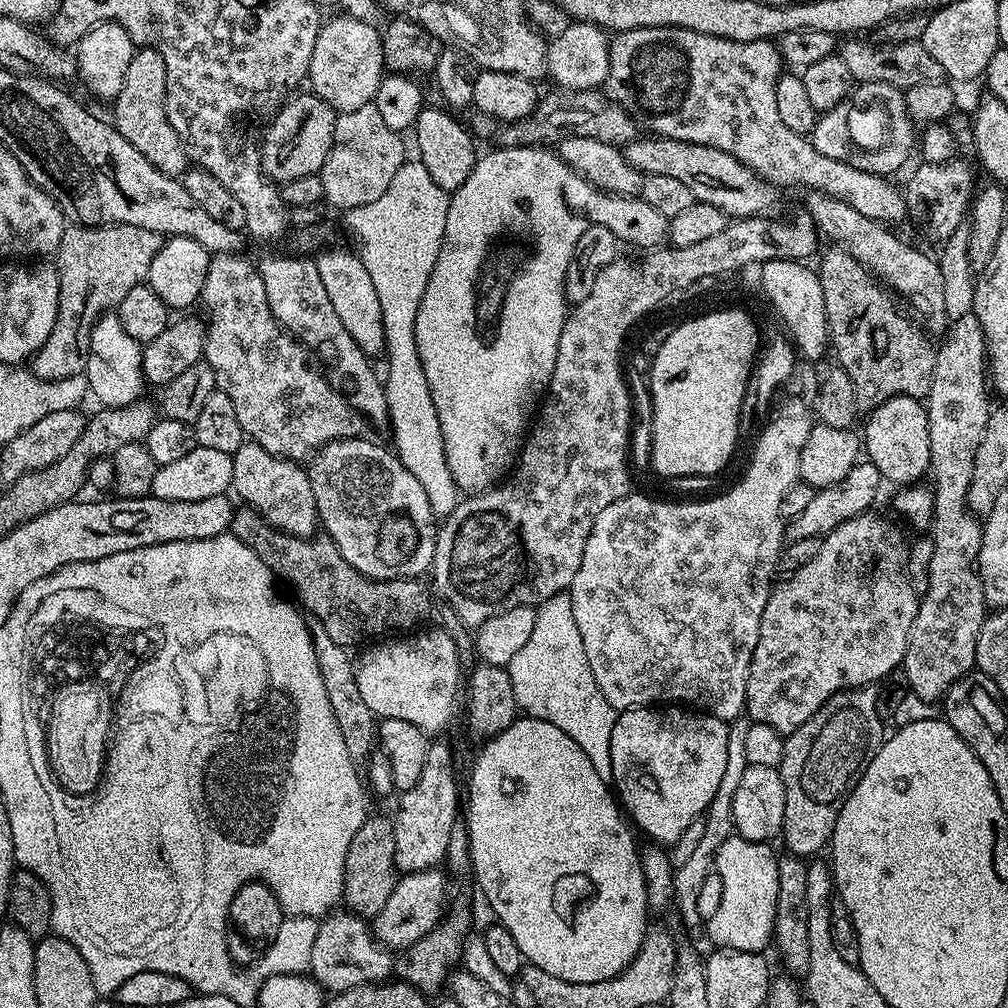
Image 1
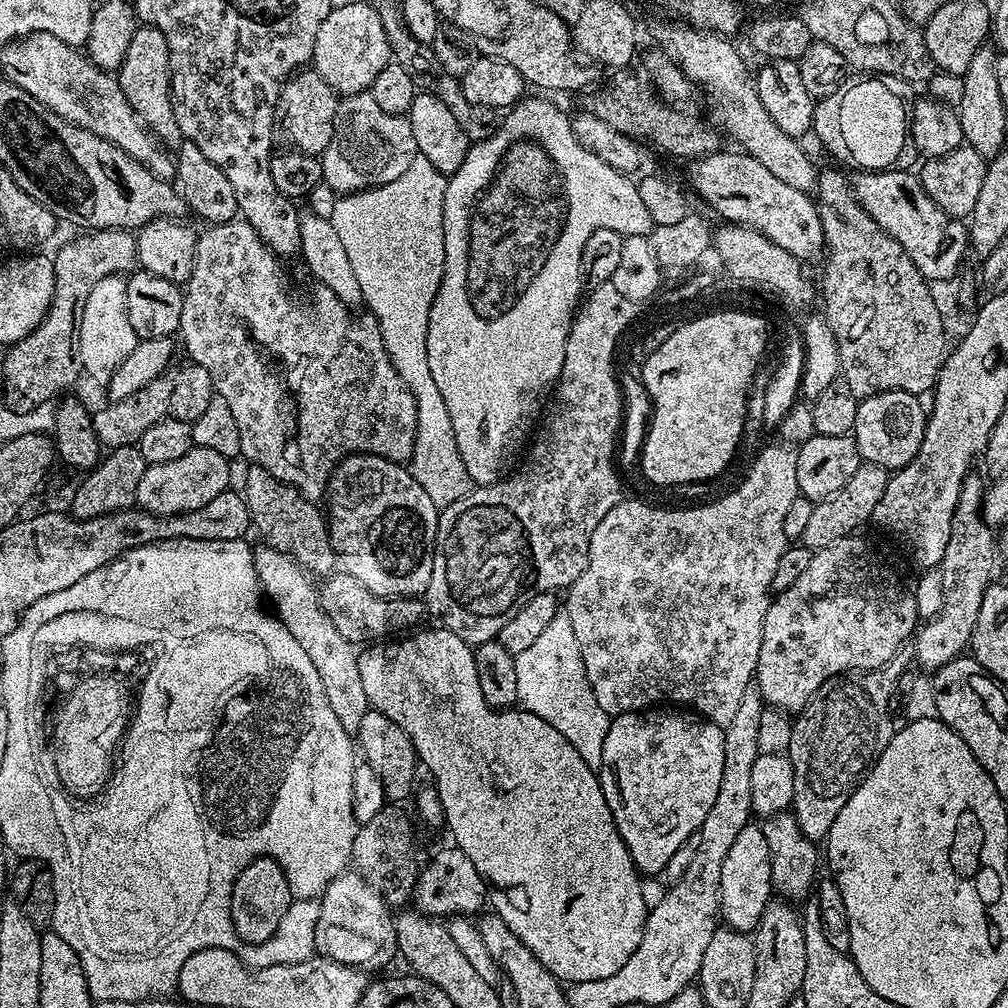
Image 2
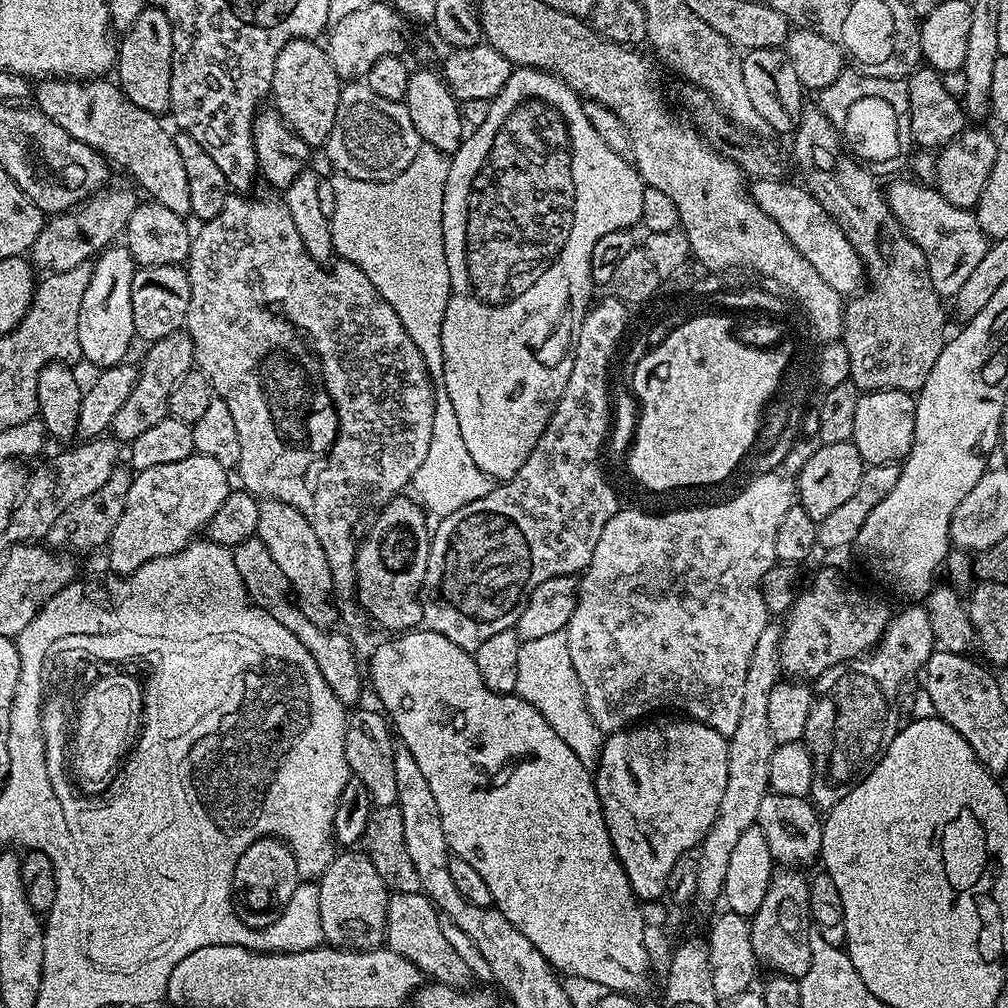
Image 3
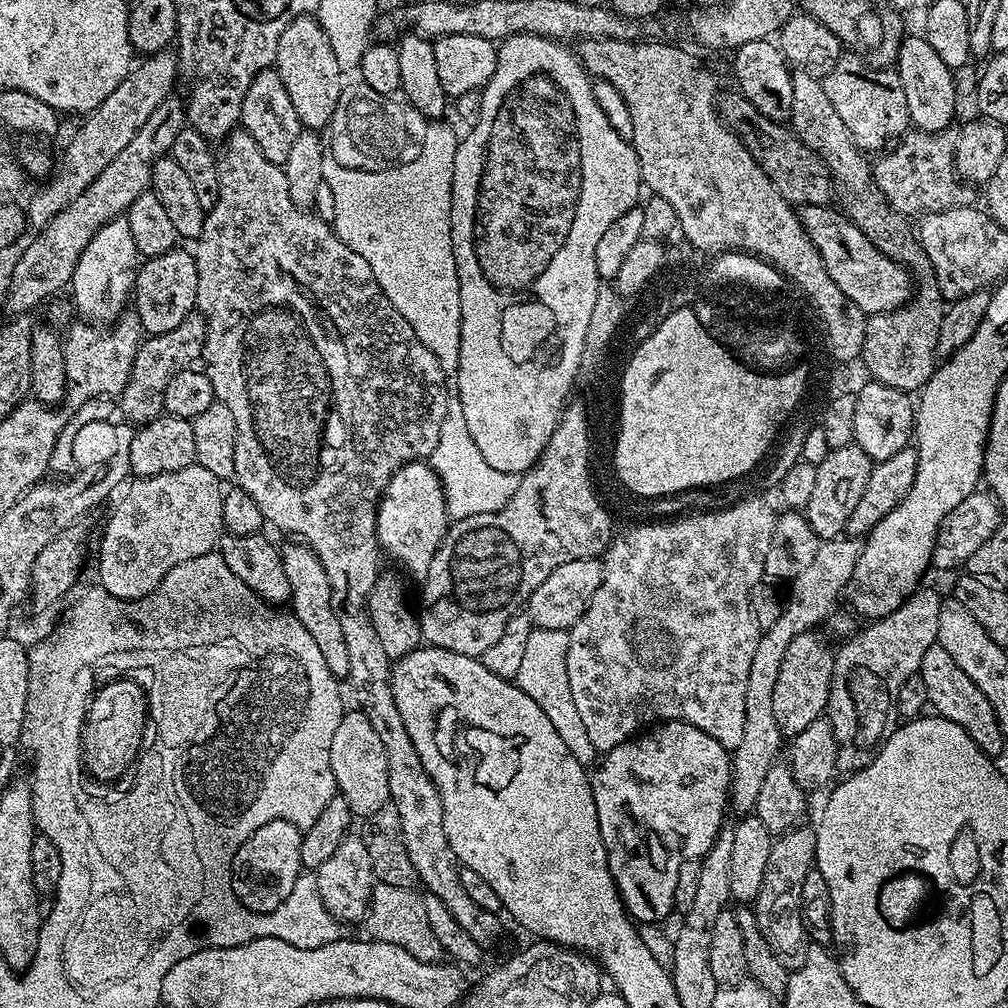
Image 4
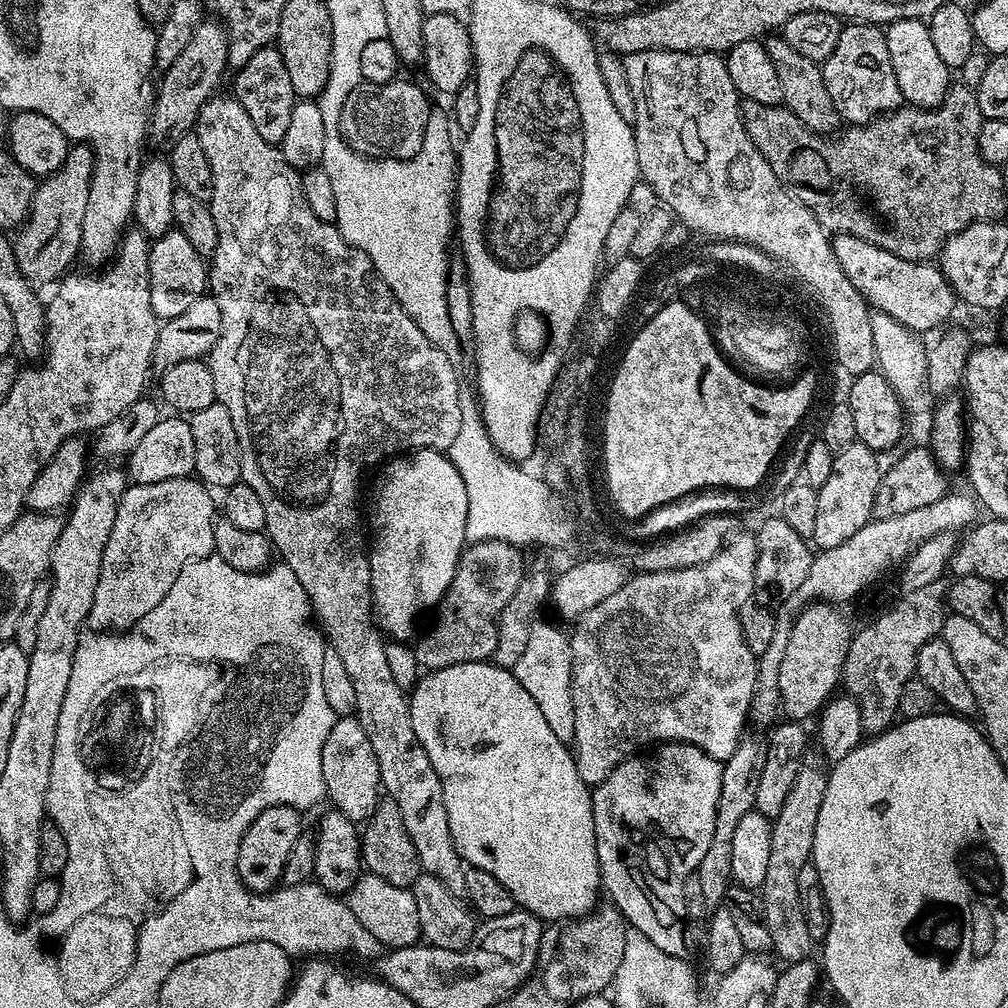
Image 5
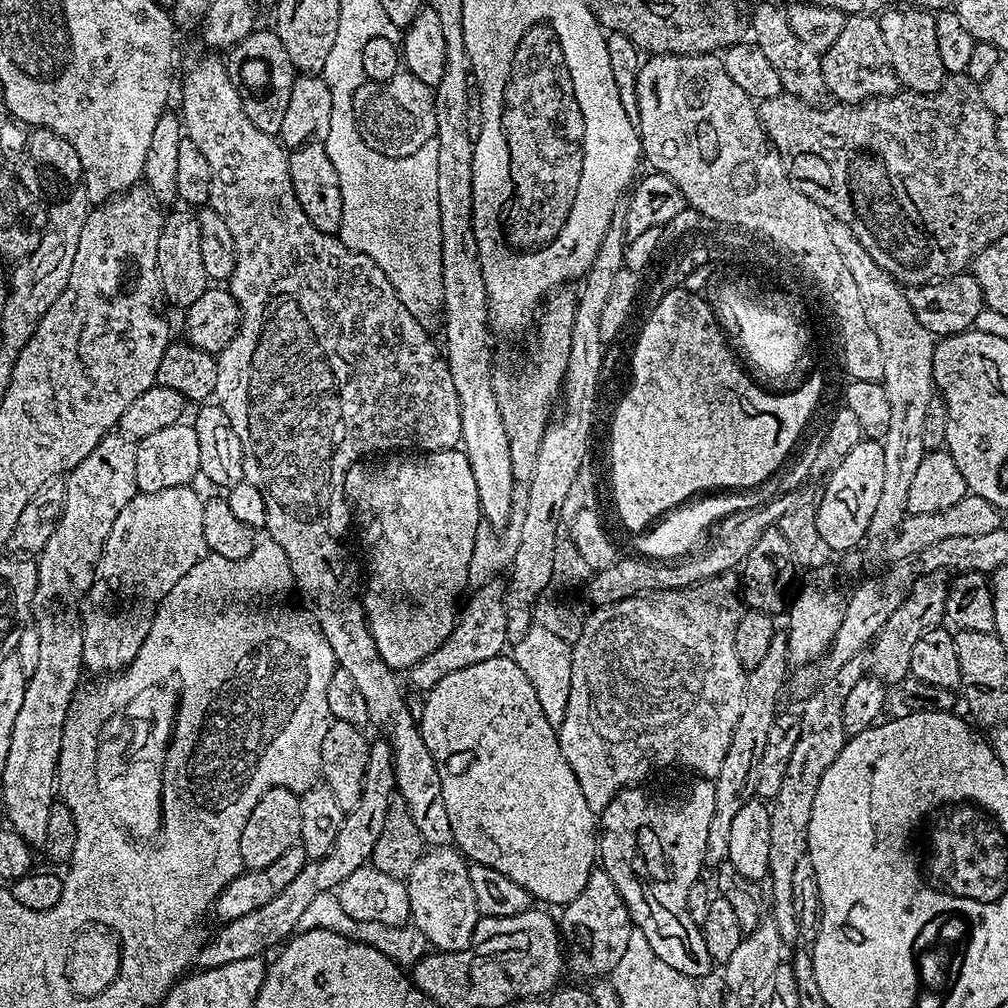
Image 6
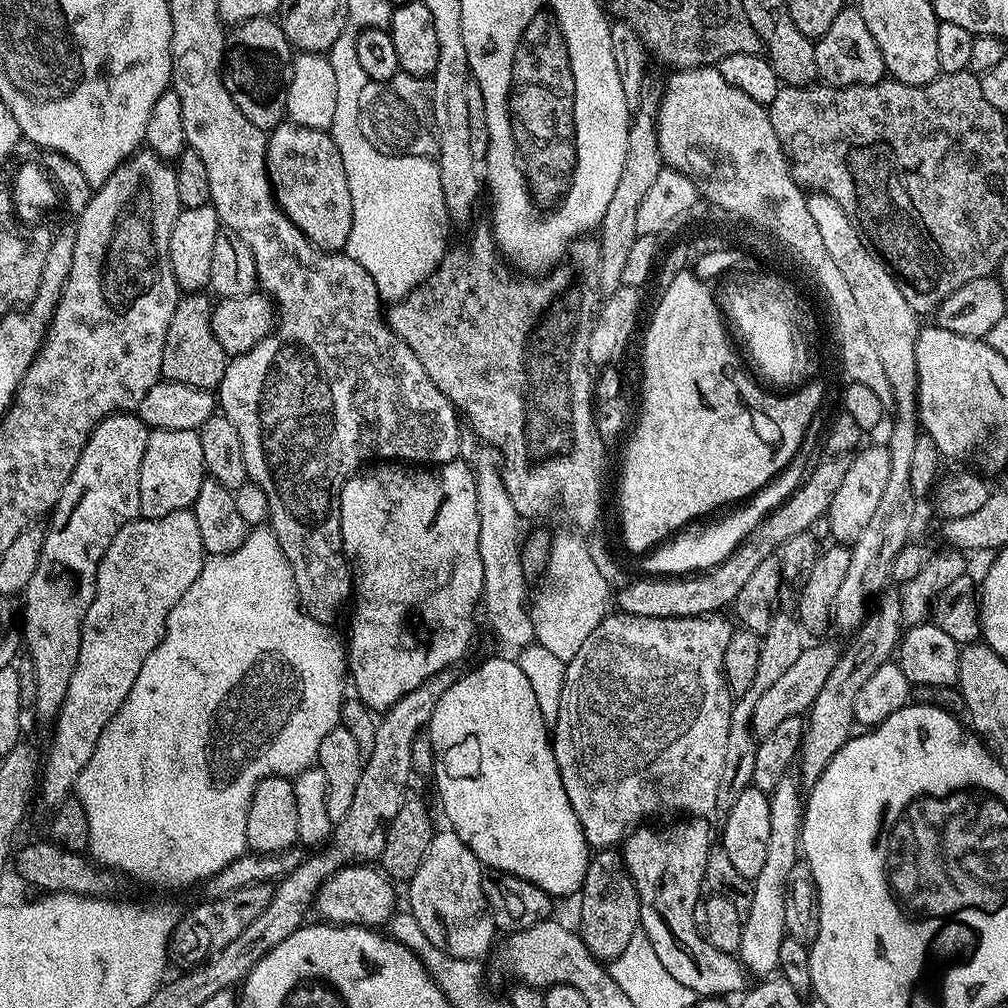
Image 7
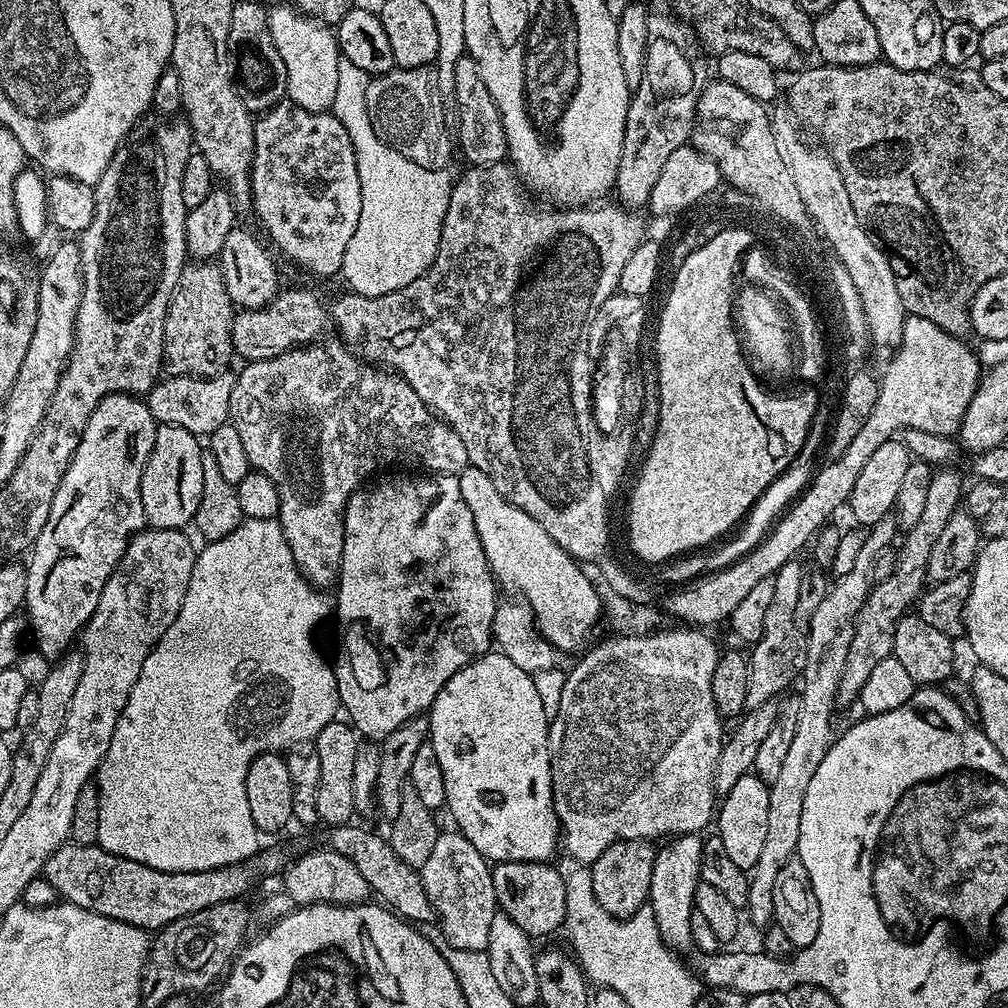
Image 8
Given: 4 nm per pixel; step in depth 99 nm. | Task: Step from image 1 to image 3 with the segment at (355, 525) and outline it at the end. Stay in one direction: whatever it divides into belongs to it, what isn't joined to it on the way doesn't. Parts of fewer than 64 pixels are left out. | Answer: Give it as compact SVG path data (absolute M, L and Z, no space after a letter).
M398 494L394 496L391 500L387 501L380 509L382 509L378 516L373 520L368 534L361 539L361 542L357 545L356 549L356 594L355 599L359 606L365 611L365 613L372 619L372 617L384 628L390 630L389 633L399 634L403 631L411 631L416 627L419 627L423 623L424 615L422 614L422 608L419 599L419 593L421 588L421 582L425 580L426 566L429 562L429 546L431 544L431 531L430 524L428 524L426 519L428 519L427 513L424 511L423 507L415 500L406 498L407 495Z

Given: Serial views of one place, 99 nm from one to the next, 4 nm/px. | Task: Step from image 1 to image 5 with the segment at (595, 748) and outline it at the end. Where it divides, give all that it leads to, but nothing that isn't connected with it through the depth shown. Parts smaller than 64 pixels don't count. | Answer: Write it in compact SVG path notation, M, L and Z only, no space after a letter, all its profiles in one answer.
M538 622L530 630L530 639L522 658L516 663L515 674L522 690L538 702L538 710L546 717L550 731L562 743L574 741L574 698L572 697L572 642L569 633L552 624Z

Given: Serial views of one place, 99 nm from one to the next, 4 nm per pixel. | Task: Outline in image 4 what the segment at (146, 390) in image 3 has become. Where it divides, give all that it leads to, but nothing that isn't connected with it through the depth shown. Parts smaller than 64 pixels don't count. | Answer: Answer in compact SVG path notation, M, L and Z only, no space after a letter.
M194 310L189 316L182 318L182 322L174 326L174 330L166 330L166 334L148 336L140 341L140 348L134 354L130 378L118 397L119 415L121 412L124 415L121 417L127 423L133 426L149 424L165 415L166 385L170 383L170 378L174 378L174 374L193 367L203 357L207 333L204 317Z

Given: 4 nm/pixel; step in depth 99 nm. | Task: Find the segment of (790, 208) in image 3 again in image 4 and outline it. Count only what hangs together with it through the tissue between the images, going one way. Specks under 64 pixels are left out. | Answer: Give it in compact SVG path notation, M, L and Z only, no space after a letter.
M801 204L798 215L806 234L810 234L810 242L820 252L822 266L826 266L830 278L838 285L838 290L854 302L865 314L892 312L908 303L913 291L914 281L903 263L892 260L843 211L835 207L828 208L824 204Z

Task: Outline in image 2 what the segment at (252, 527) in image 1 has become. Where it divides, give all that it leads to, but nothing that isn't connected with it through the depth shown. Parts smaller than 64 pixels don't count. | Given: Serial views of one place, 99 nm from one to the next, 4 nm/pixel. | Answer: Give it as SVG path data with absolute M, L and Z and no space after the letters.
M343 570L333 571L321 584L324 585L319 585L318 588L320 609L330 618L330 622L334 622L334 626L338 626L338 634L342 634L342 638L357 646L368 646L373 642L407 633L415 629L419 625L416 623L426 616L426 605L423 599L378 597L370 590L366 590L357 578Z

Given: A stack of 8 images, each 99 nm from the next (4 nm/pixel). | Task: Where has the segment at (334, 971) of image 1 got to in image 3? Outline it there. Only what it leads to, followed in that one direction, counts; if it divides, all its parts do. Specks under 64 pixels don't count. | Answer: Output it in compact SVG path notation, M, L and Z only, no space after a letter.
M344 850L333 856L330 866L318 877L318 883L322 934L329 945L367 950L385 943L384 927L390 890L364 851Z

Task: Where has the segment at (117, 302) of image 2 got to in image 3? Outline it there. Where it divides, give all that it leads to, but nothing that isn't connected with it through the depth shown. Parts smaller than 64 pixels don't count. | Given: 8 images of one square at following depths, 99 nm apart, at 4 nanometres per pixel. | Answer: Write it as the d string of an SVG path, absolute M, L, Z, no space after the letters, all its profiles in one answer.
M109 246L99 253L98 259L91 265L92 273L89 276L87 273L82 288L82 310L78 310L78 346L81 357L97 364L97 369L112 368L121 363L136 336L134 310L128 299L130 282L134 282L137 267L127 247Z

